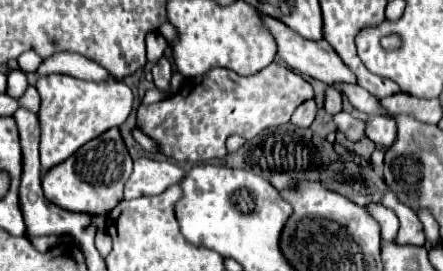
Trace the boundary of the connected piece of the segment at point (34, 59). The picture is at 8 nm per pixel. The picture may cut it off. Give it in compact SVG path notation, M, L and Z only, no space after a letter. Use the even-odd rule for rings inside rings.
M25 52L25 54L21 54L21 56L17 58L17 62L19 62L19 68L21 68L21 70L25 70L25 72L37 72L39 64L43 62L43 58L41 58L39 54Z

